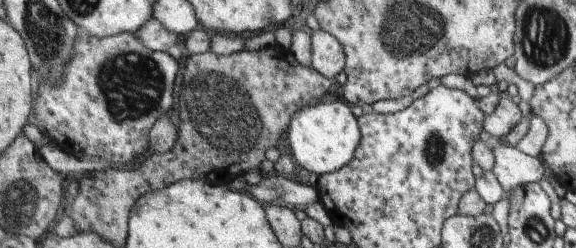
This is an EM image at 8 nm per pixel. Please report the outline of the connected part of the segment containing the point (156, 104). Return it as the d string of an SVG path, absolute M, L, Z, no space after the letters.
M83 33L75 40L74 48L72 49L72 57L64 65L62 80L59 79L54 83L45 81L40 85L38 96L32 104L32 114L29 118L29 125L37 128L45 135L45 139L48 139L50 143L55 142L60 149L68 147L75 153L83 153L89 157L97 157L99 160L102 159L114 163L129 162L129 160L133 160L135 156L147 152L153 126L156 126L160 118L165 116L167 112L173 108L173 102L175 102L175 98L173 98L173 88L175 88L177 74L179 74L179 62L177 62L171 54L150 50L135 33L124 33L104 38L93 37L92 35L89 36Z

